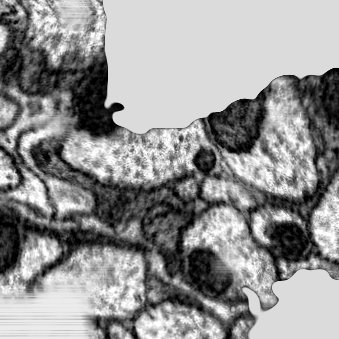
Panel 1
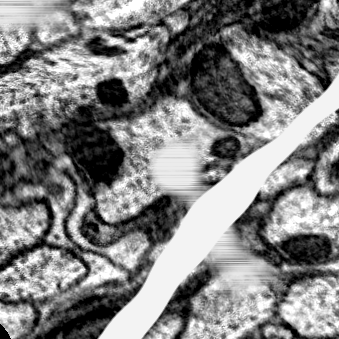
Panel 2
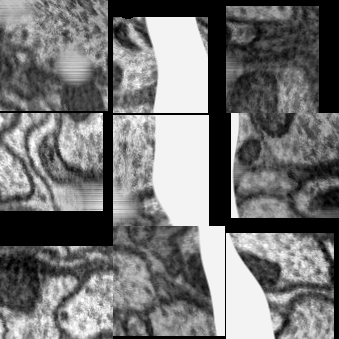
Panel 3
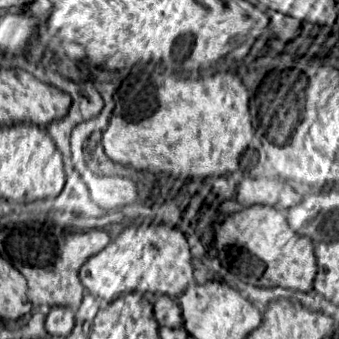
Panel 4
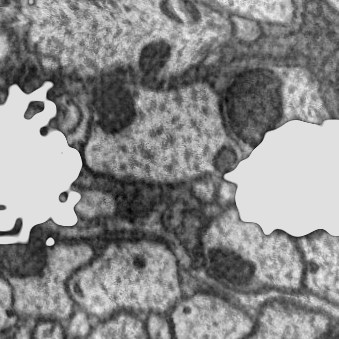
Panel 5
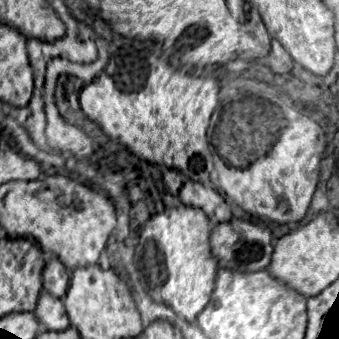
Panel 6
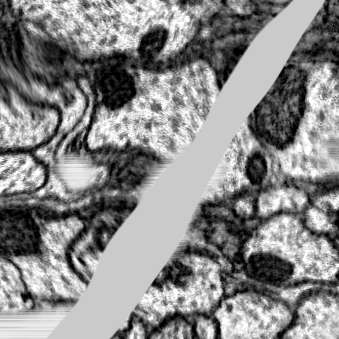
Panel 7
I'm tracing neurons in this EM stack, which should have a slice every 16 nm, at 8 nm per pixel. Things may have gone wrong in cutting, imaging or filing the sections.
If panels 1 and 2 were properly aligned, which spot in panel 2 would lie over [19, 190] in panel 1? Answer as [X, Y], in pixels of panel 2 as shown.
[90, 276]

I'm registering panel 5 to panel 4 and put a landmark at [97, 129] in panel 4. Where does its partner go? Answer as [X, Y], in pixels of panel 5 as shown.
[76, 142]

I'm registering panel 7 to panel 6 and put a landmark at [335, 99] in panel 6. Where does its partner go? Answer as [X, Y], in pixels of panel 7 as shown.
[336, 31]

